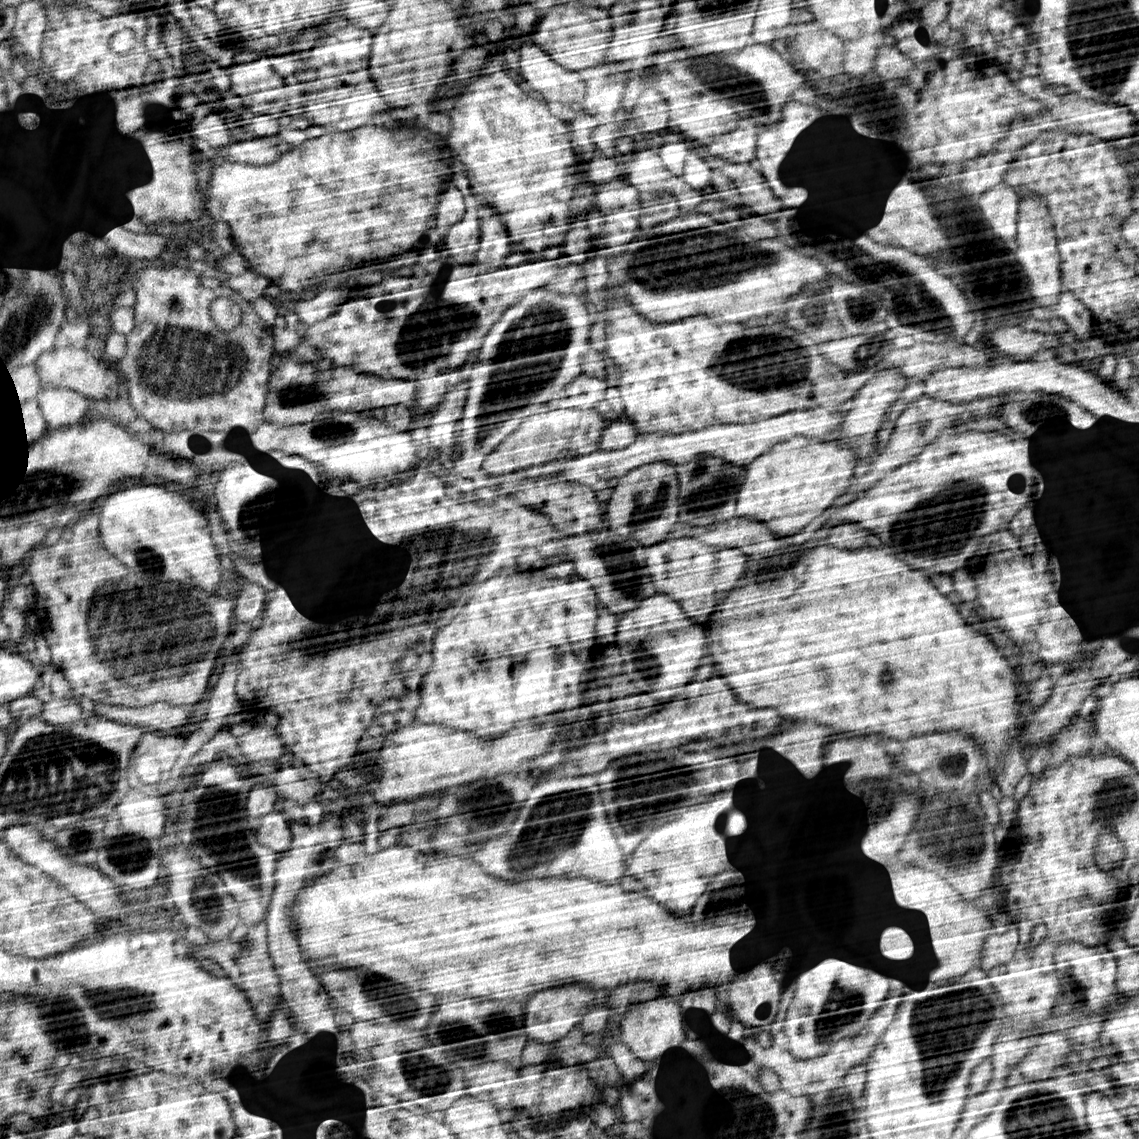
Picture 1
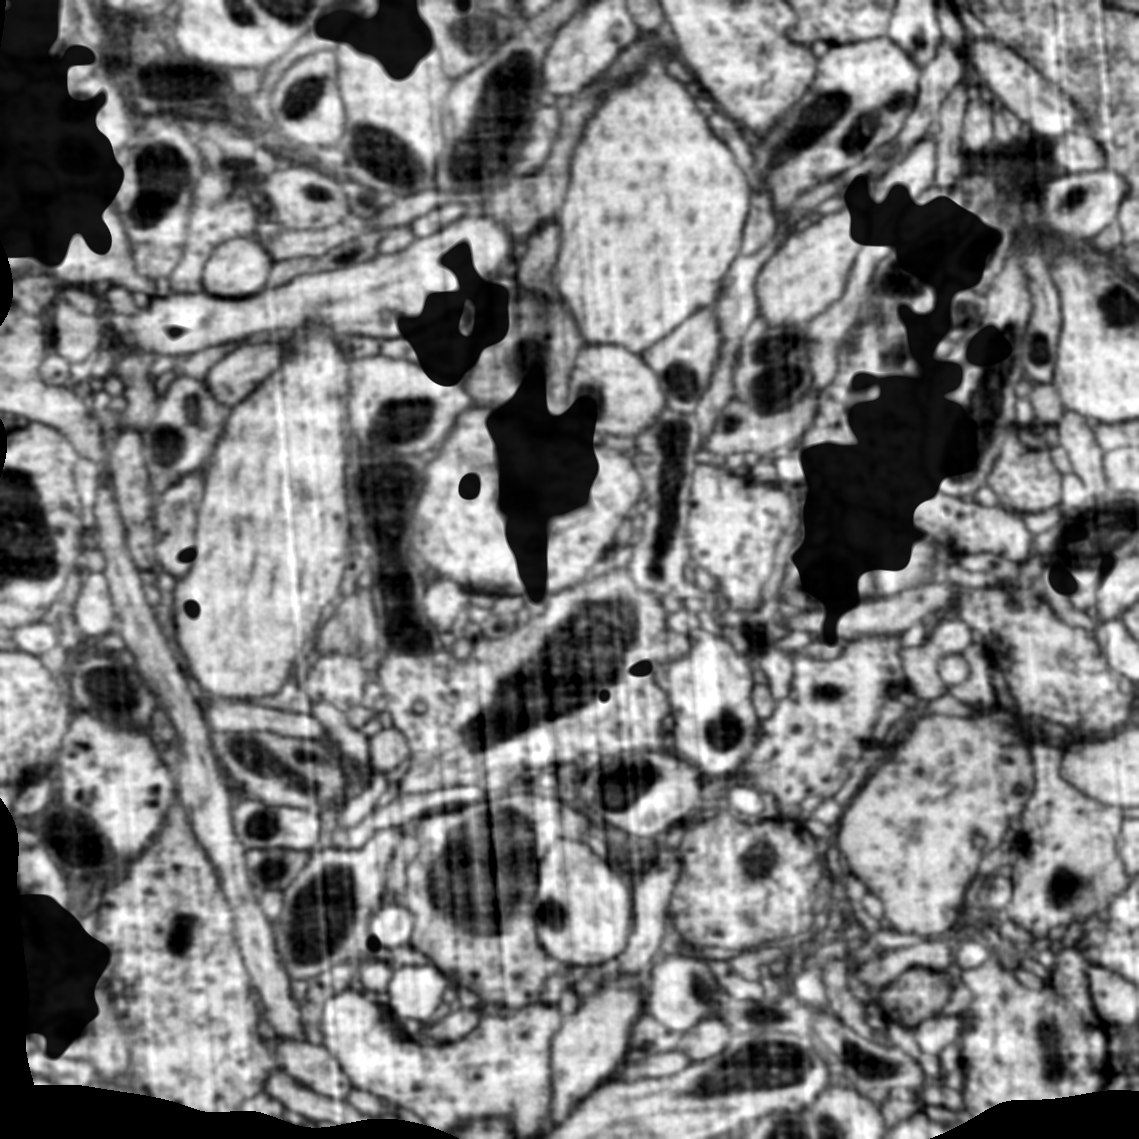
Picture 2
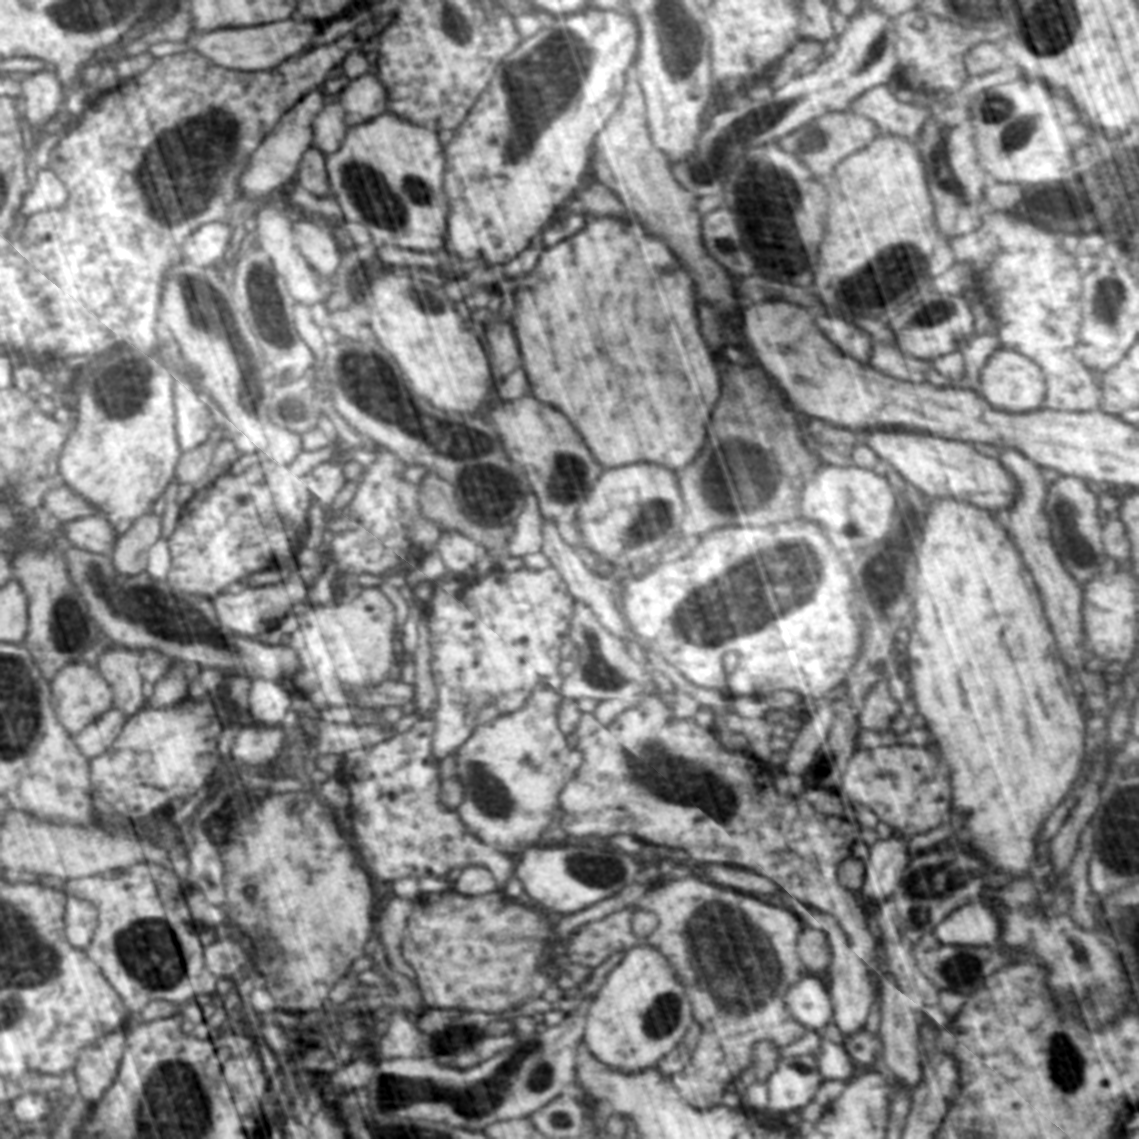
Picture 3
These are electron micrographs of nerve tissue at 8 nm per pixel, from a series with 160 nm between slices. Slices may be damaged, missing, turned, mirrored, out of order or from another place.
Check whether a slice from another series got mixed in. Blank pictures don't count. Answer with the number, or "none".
none

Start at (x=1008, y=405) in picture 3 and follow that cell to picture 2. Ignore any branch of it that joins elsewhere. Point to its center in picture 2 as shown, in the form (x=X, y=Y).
(x=237, y=269)

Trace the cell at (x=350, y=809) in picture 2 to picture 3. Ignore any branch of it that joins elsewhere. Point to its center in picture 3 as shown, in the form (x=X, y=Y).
(x=902, y=1010)

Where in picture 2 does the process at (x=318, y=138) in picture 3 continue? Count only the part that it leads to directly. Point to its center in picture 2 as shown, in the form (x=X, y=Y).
(x=947, y=69)

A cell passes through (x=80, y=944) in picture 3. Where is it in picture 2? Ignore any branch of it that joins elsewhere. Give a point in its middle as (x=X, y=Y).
(x=1137, y=839)

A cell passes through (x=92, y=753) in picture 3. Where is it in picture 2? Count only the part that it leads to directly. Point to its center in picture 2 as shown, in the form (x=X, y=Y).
(x=1123, y=653)

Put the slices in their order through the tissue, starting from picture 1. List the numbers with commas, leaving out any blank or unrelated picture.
1, 2, 3

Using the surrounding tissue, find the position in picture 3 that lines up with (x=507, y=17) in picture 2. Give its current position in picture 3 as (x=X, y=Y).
(x=768, y=122)

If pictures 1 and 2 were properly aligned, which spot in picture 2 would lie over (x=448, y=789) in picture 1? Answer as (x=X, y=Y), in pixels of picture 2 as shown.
(x=399, y=539)

